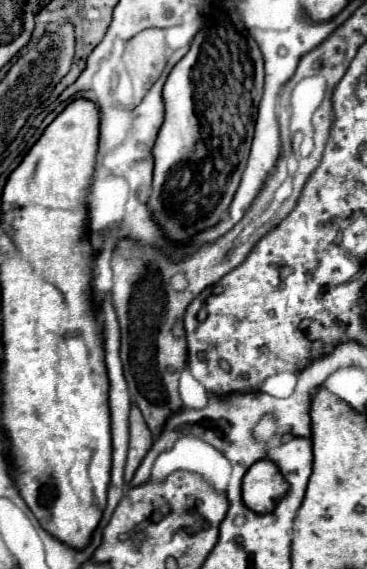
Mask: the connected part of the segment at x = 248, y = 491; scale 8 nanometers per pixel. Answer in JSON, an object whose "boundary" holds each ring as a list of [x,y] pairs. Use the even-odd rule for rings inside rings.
{"boundary":[[[269,459],[251,465],[243,477],[243,503],[257,515],[271,513],[287,491],[289,483],[283,479],[279,467]]]}

